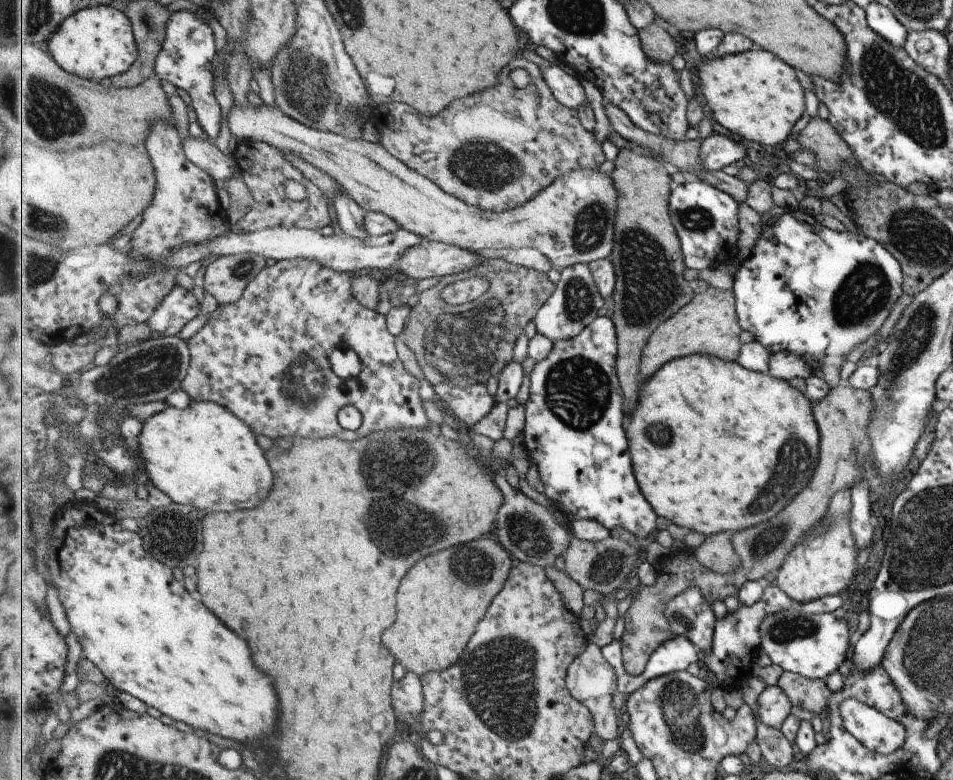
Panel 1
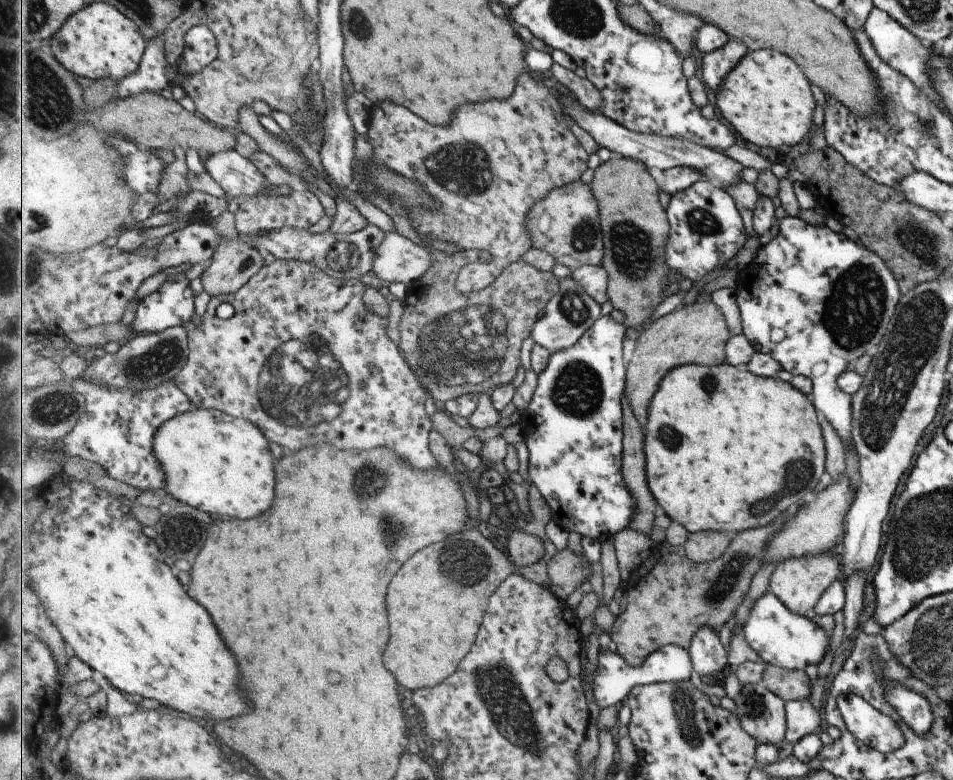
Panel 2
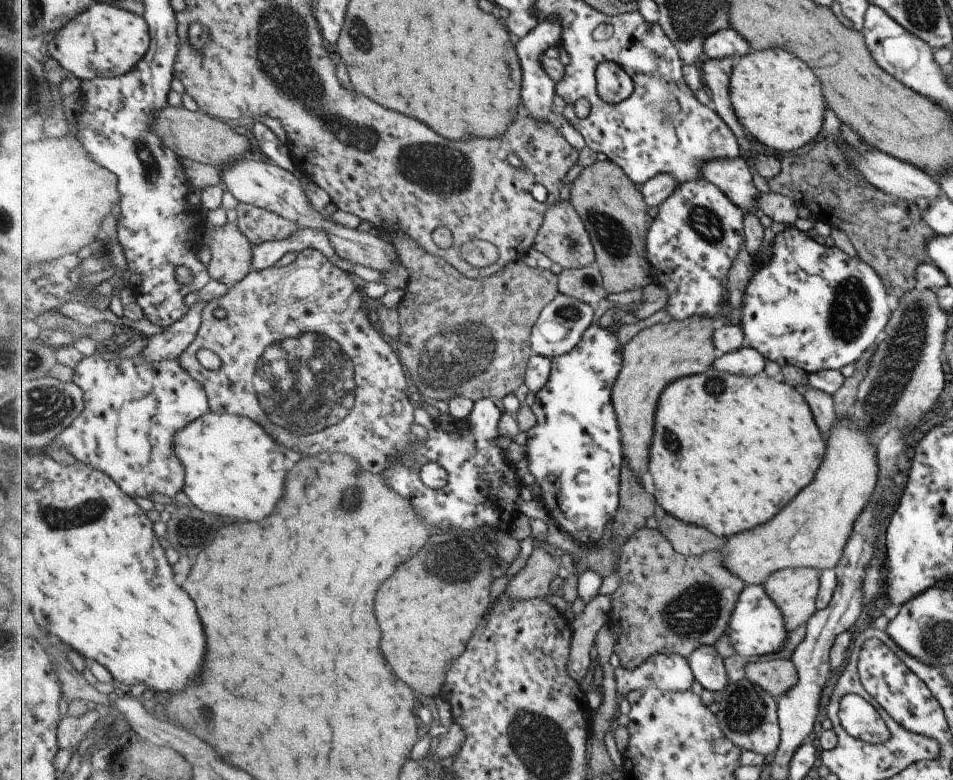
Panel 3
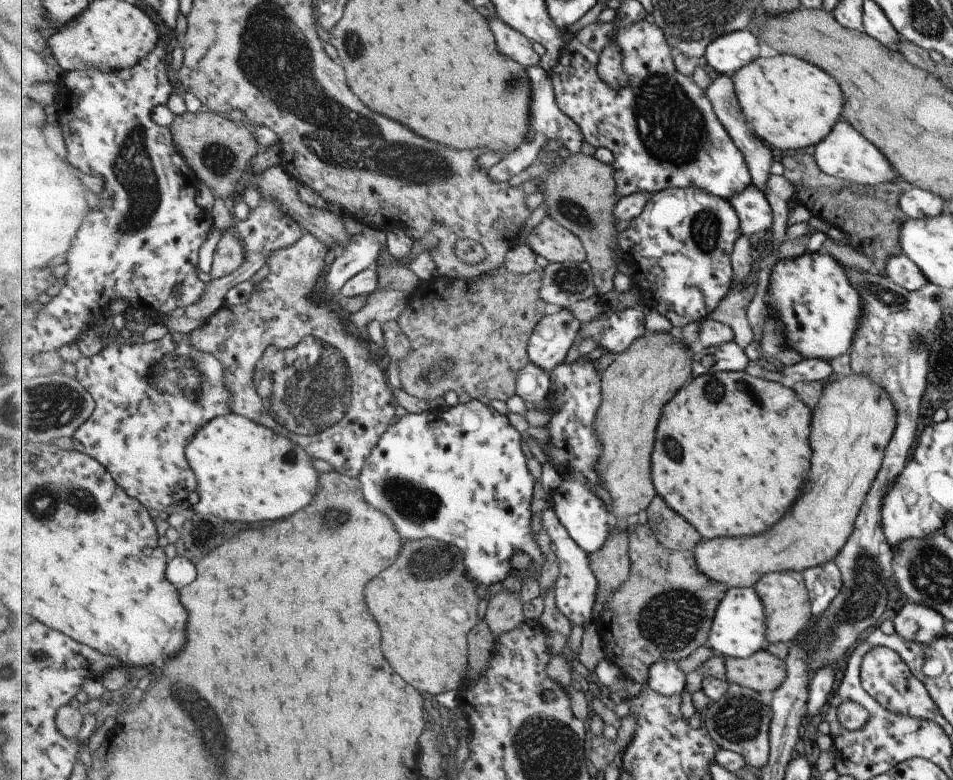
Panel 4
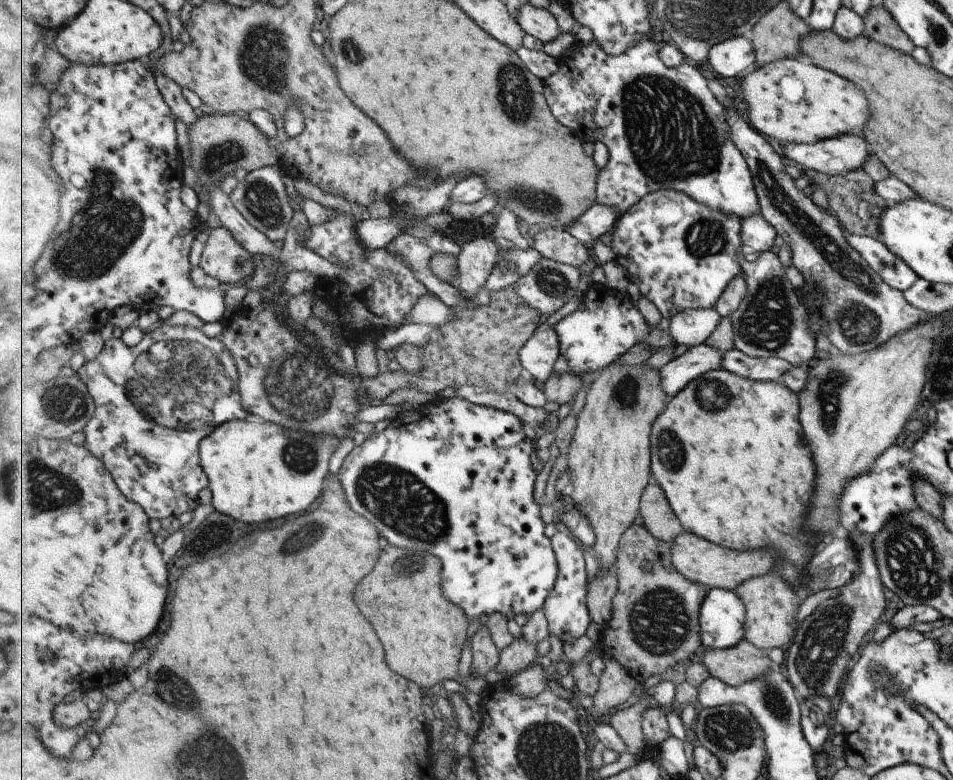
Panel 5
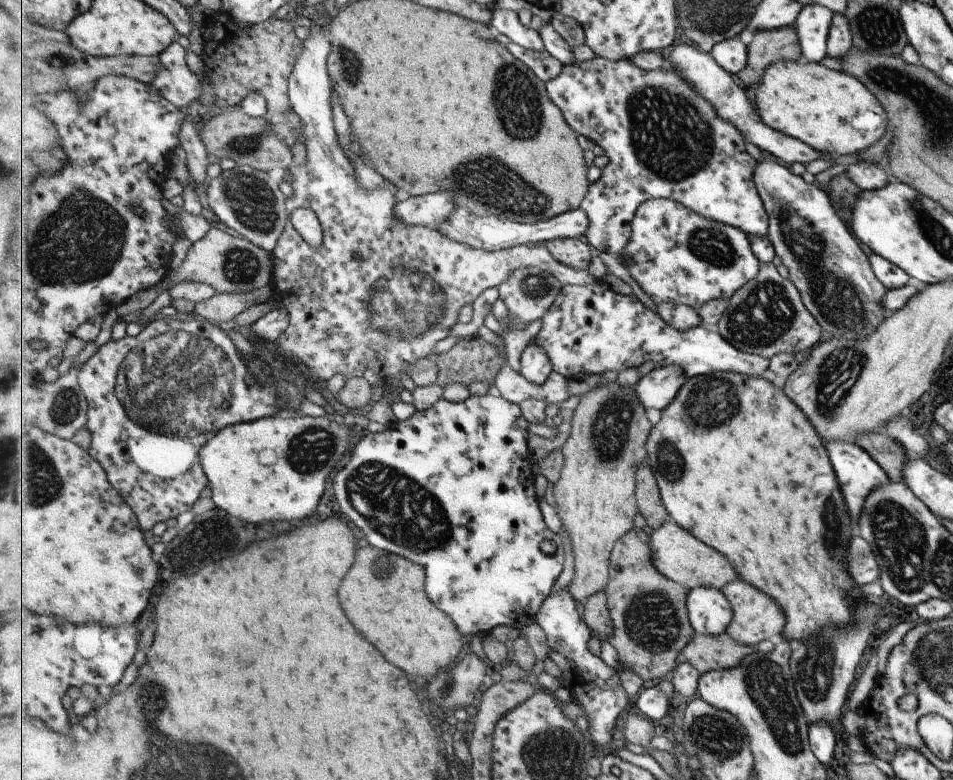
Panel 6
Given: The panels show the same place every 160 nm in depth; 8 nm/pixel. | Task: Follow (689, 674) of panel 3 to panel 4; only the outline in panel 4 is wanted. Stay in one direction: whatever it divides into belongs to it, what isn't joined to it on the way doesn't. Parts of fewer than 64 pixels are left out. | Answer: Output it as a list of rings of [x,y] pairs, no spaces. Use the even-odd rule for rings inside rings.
[[[659,661],[650,666],[647,686],[665,696],[681,694],[688,683],[688,674],[681,670],[677,661]]]

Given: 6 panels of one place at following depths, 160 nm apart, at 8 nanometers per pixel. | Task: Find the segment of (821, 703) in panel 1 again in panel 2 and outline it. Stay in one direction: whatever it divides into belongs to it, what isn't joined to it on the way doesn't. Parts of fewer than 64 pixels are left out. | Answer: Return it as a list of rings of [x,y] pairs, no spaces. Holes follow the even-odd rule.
[[[768,663],[763,674],[763,682],[781,700],[803,700],[810,694],[810,679],[801,670],[785,668]]]

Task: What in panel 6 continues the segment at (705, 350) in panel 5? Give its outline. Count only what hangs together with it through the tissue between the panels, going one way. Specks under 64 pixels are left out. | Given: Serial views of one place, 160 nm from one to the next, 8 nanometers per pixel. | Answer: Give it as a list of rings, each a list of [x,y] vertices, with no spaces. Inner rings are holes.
[[[681,366],[656,367],[635,386],[635,392],[646,409],[665,411],[679,395],[688,380]]]

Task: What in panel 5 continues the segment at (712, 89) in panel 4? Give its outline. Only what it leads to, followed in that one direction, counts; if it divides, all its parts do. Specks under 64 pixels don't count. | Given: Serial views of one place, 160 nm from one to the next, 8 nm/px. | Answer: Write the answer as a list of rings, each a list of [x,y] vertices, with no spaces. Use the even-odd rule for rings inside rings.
[[[725,108],[725,110],[729,114],[729,122],[731,122],[731,138],[738,146],[739,151],[746,156],[747,164],[754,176],[755,190],[758,192],[763,210],[762,216],[775,228],[783,242],[788,245],[791,252],[791,264],[801,274],[804,283],[809,284],[811,288],[822,290],[822,294],[819,296],[826,298],[825,316],[829,320],[827,322],[827,326],[829,326],[827,338],[833,349],[841,352],[841,354],[868,352],[886,342],[887,338],[909,330],[909,326],[915,326],[915,322],[927,320],[928,315],[926,313],[909,306],[905,302],[902,292],[887,286],[863,261],[863,258],[845,242],[842,228],[835,216],[813,204],[810,196],[803,196],[801,190],[797,190],[793,186],[791,178],[783,172],[783,164],[781,164],[777,150],[773,148],[769,140],[765,140],[763,134],[751,128],[737,110],[734,108]]]

